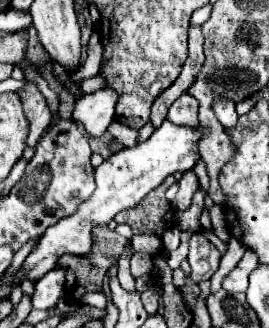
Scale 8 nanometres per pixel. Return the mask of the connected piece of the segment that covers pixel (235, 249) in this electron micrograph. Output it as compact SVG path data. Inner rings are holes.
M231 237L228 243L228 249L225 255L221 258L218 270L211 277L210 292L214 293L222 288L222 281L238 264L243 257L246 247L241 244L236 238Z

